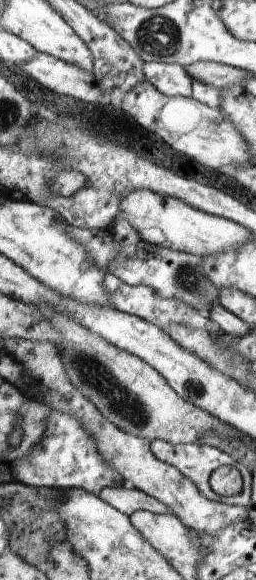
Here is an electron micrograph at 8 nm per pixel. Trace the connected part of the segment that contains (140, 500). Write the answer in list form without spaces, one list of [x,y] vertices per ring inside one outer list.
[[[130,485],[119,488],[103,488],[98,494],[108,505],[115,506],[116,509],[129,517],[135,512],[146,510],[157,514],[172,514],[168,505],[164,505],[155,497],[150,497],[147,493],[140,491]]]

